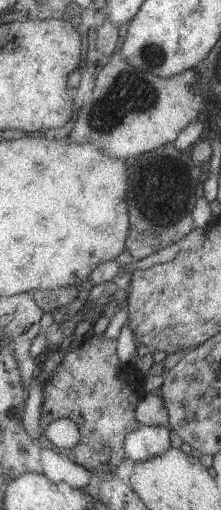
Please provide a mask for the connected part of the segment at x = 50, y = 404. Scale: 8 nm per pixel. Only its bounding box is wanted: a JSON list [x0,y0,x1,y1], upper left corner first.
[38,334,141,474]

